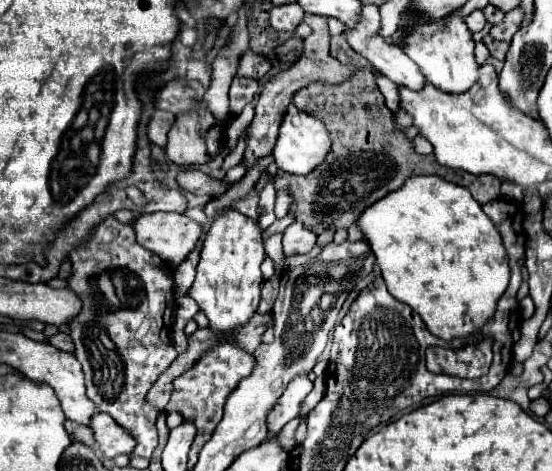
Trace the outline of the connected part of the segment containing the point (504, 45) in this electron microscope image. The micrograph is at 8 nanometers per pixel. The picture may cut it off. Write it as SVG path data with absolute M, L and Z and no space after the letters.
M490 36L490 40L484 40L484 44L488 46L490 54L492 54L496 60L504 60L506 50L508 50L508 42L500 42L500 40L494 40L494 38Z

